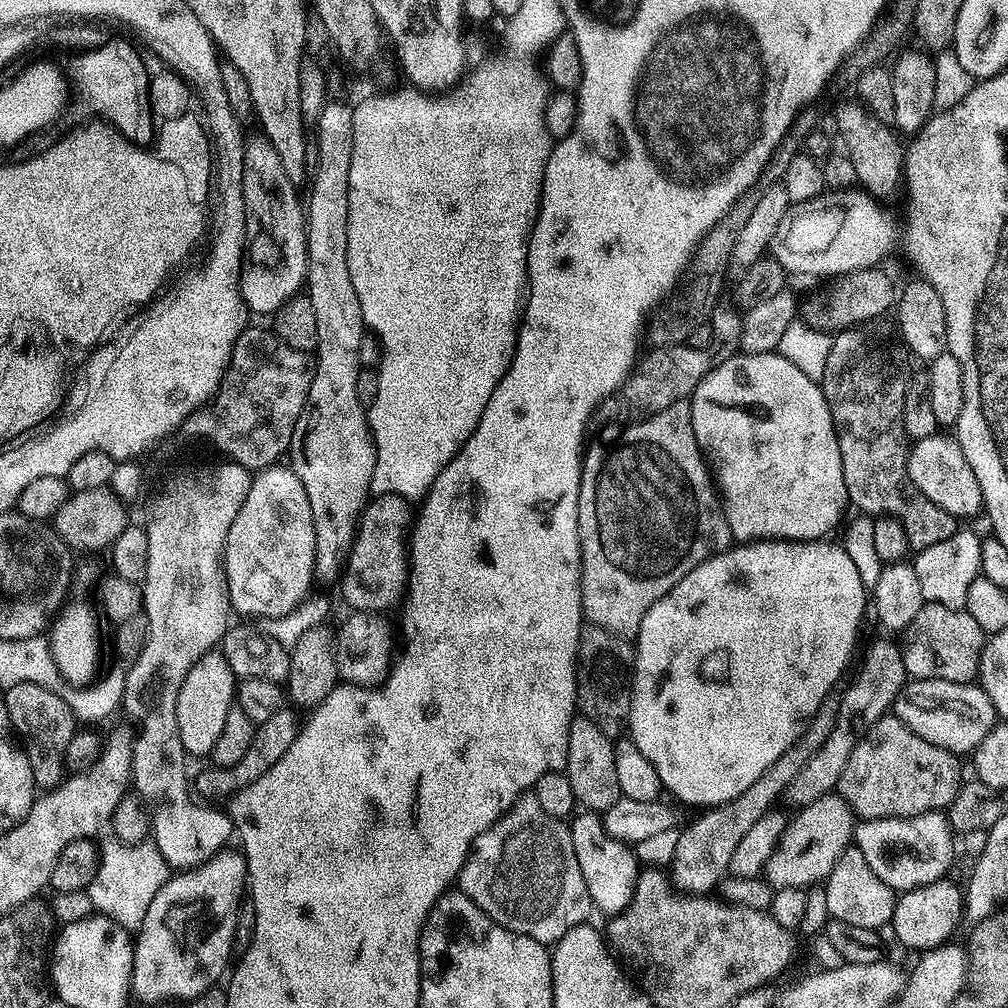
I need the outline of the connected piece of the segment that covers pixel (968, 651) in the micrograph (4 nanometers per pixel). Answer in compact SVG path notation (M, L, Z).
M926 602L902 633L904 665L913 680L970 684L979 677L985 639L982 626L970 618L968 611Z

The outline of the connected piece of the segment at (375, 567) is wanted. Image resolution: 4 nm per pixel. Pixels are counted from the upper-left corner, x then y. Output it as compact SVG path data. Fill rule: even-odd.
M394 493L384 496L373 495L364 505L360 520L356 524L356 537L344 561L339 577L340 592L349 604L349 609L357 612L383 613L392 603L399 601L406 587L406 557L410 539L410 521L413 509L408 509L409 501Z

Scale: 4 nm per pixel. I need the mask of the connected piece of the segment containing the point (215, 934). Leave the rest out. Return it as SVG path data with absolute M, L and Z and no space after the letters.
M228 851L217 852L197 868L180 870L169 875L162 890L154 894L154 902L150 902L150 910L146 910L146 918L134 936L131 995L135 999L137 996L144 1004L164 1004L167 1000L187 1002L207 988L219 985L222 977L229 971L236 942L236 919L242 903L240 894L245 893L250 873L248 861L241 853Z

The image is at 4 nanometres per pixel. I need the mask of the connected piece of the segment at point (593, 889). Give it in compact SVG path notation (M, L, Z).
M603 826L596 828L572 828L574 850L578 854L578 862L582 874L586 878L586 886L590 890L590 898L597 909L607 914L615 914L630 902L636 889L636 877L642 868L638 863L635 851L627 843L609 839Z

